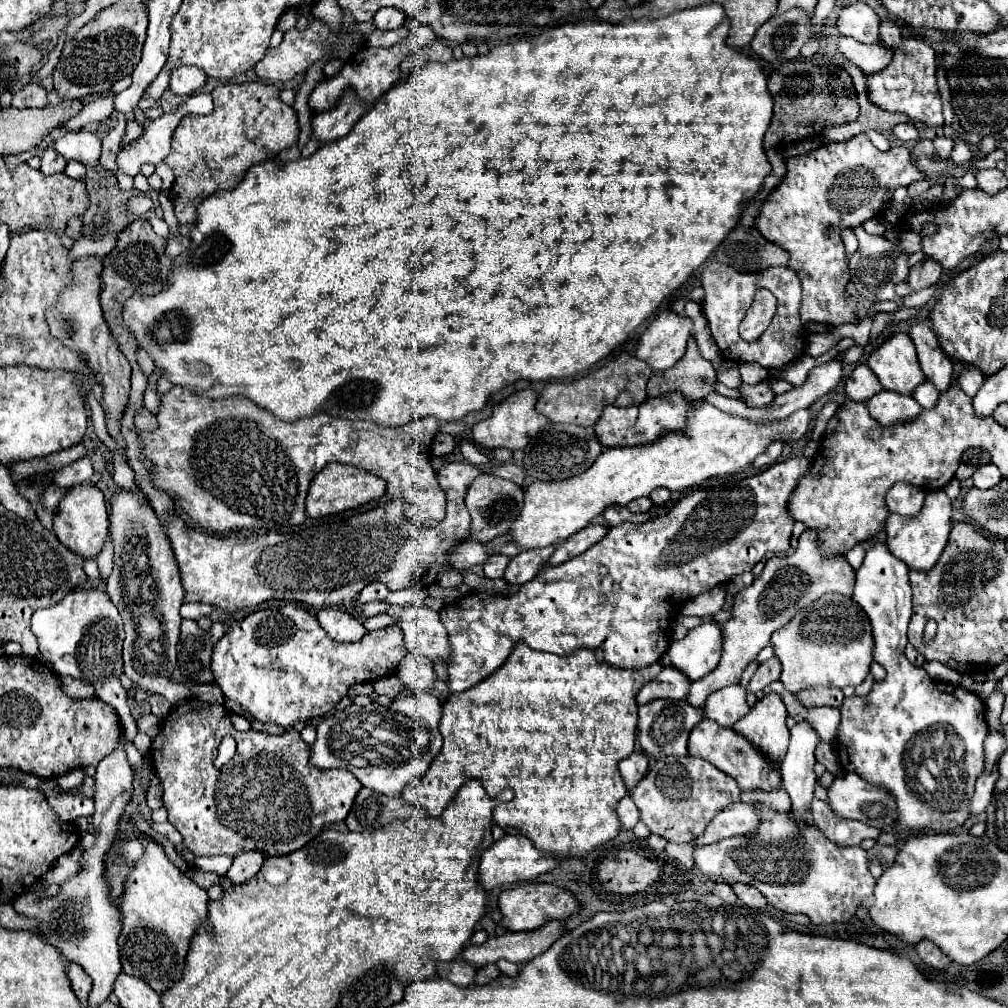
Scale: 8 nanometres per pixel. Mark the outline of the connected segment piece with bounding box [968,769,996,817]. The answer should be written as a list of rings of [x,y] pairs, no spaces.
[[[992,769],[992,773],[982,773],[982,775],[978,777],[976,787],[974,787],[974,795],[972,795],[970,805],[968,805],[970,817],[984,813],[984,809],[988,807],[990,797],[992,797],[994,783],[996,783],[996,769]]]

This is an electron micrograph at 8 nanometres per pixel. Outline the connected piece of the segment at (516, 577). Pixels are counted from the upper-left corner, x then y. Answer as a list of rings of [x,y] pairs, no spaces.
[[[532,549],[518,553],[510,559],[510,565],[504,573],[504,581],[510,585],[524,585],[526,581],[532,581],[532,577],[536,577],[540,567],[552,553],[554,549]]]

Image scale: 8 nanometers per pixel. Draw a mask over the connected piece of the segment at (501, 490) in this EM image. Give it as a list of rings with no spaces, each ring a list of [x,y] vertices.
[[[490,473],[478,475],[466,493],[466,507],[468,507],[470,519],[472,519],[468,541],[488,543],[488,541],[496,539],[498,535],[506,535],[508,525],[512,525],[512,521],[520,515],[522,497],[524,497],[524,491],[520,485],[516,485],[508,479],[502,479],[502,477],[494,477]]]

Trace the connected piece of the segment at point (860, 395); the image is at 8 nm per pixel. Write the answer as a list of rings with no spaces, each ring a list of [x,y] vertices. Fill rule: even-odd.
[[[858,365],[850,379],[846,381],[846,395],[856,403],[864,403],[880,391],[882,391],[880,381],[866,365]]]

